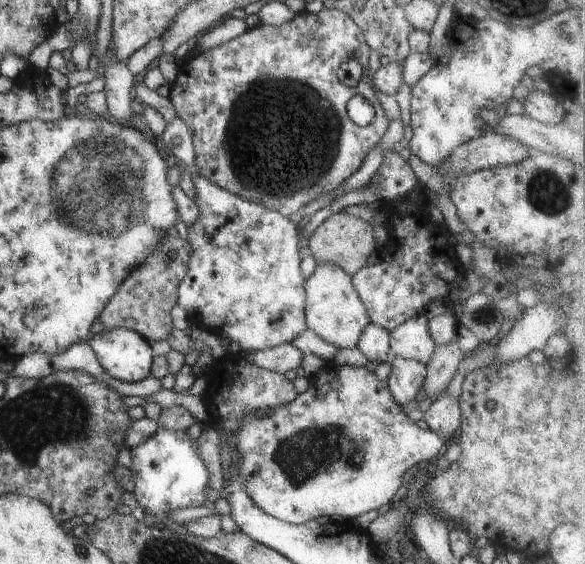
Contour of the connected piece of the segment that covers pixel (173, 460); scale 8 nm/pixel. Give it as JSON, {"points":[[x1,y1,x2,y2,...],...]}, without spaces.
{"points":[[158,430,134,448,130,448,132,479,135,482,133,495,145,514,155,515,157,523,163,523,165,513,184,507,197,507,205,499,205,488,208,487,208,473,204,461,197,455,196,440,189,440,184,430]]}

